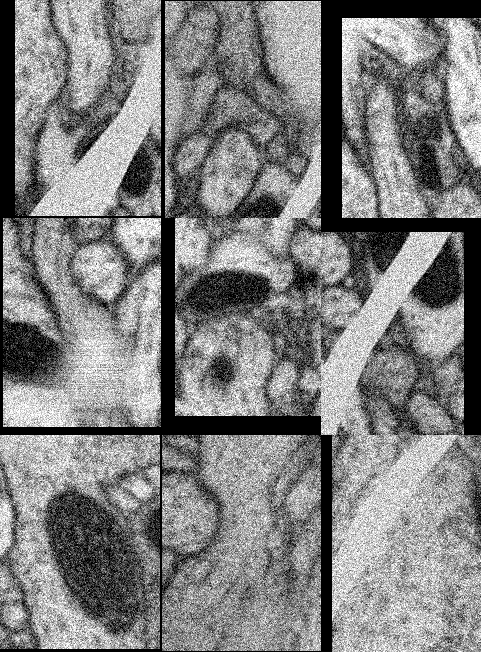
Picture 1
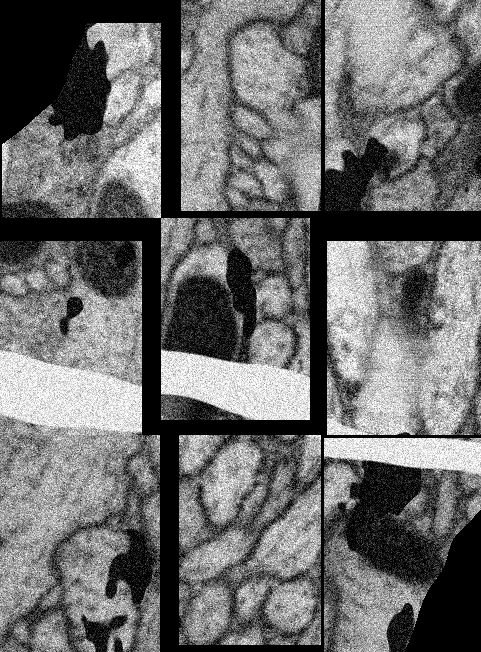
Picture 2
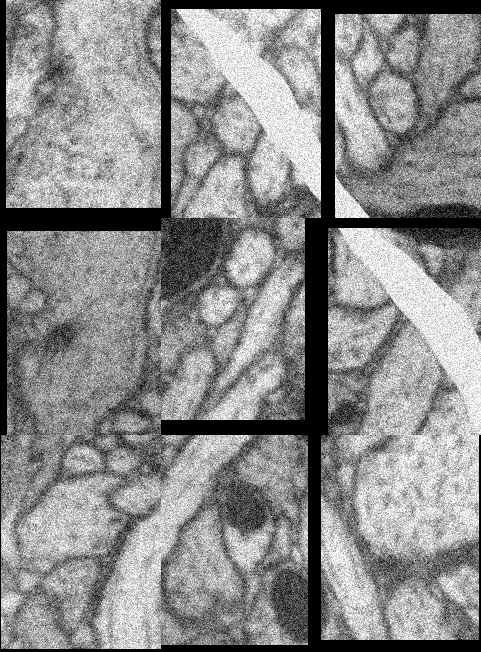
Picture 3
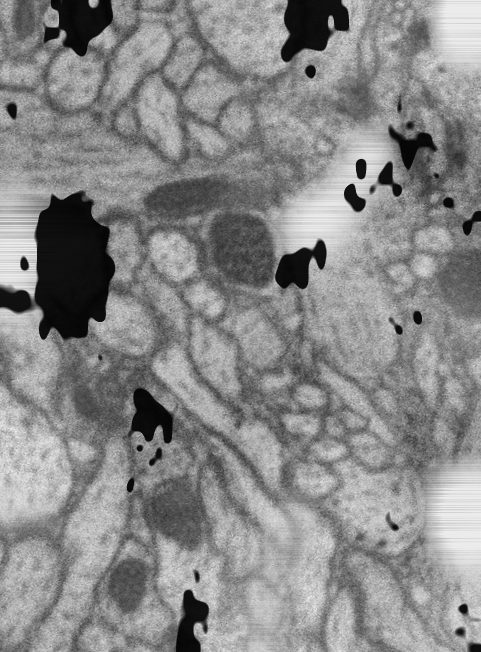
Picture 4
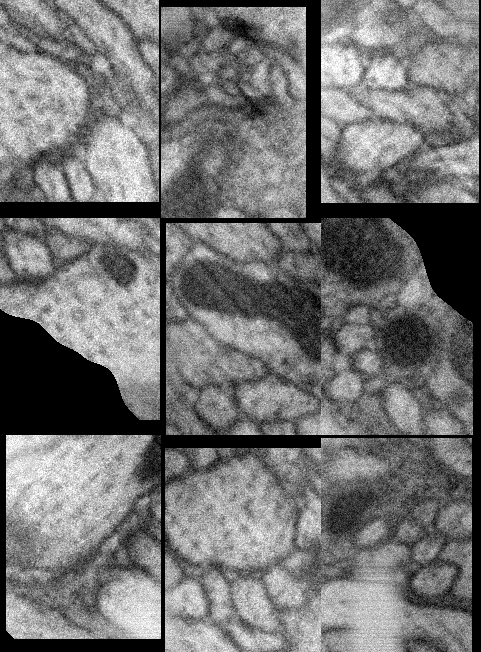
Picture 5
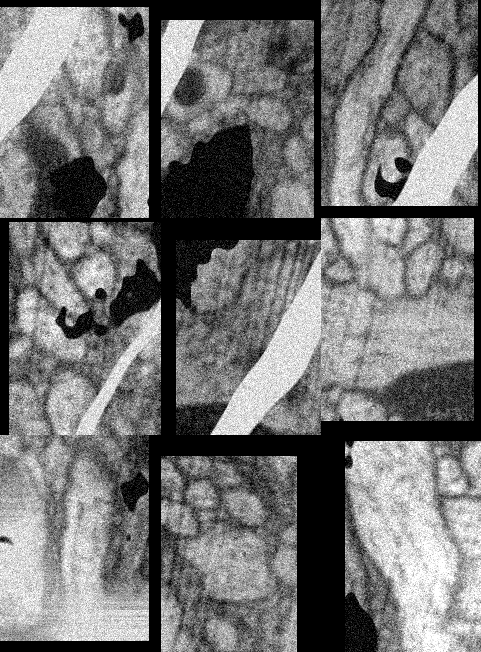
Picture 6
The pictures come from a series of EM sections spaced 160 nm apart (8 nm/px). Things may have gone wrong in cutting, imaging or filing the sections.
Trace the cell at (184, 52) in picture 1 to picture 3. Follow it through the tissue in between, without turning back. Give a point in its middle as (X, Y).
(349, 26)

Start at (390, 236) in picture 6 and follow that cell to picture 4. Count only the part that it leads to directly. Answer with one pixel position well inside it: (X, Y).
(148, 47)

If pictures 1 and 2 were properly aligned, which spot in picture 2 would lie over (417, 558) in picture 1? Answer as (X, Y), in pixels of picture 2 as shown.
(47, 475)

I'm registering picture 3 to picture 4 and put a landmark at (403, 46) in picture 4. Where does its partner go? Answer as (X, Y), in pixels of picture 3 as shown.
(29, 52)

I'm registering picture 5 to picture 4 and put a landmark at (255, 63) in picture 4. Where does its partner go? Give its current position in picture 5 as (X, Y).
(271, 559)

